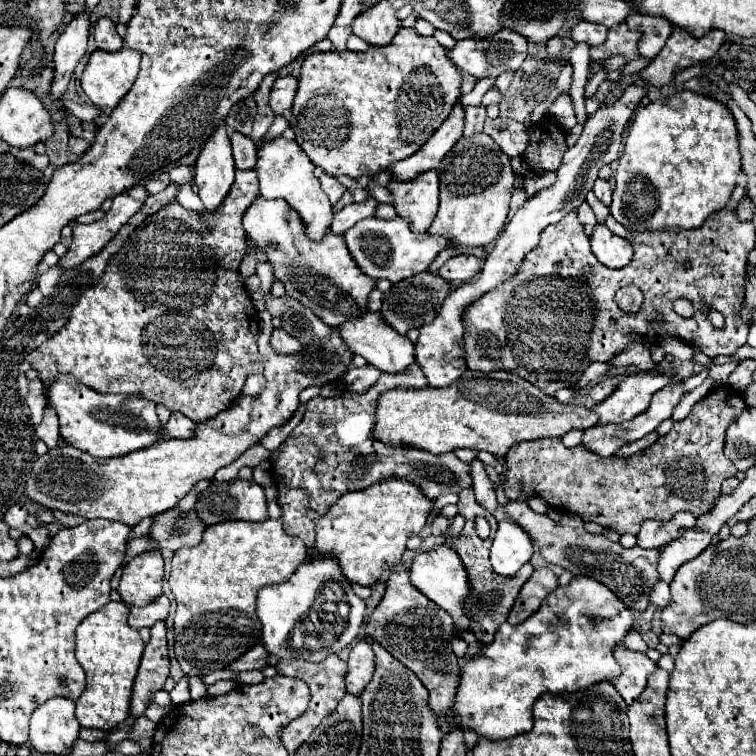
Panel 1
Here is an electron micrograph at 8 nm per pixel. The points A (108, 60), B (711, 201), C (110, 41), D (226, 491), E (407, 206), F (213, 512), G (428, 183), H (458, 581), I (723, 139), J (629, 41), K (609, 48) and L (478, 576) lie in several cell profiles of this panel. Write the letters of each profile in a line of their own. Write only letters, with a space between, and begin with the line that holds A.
A
B I
C
D F
E G
H
J K
L

